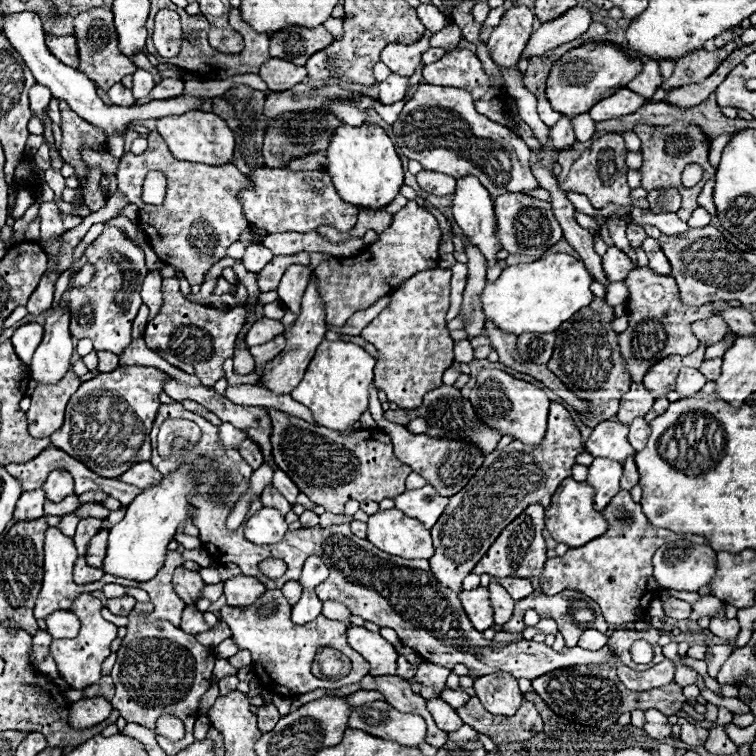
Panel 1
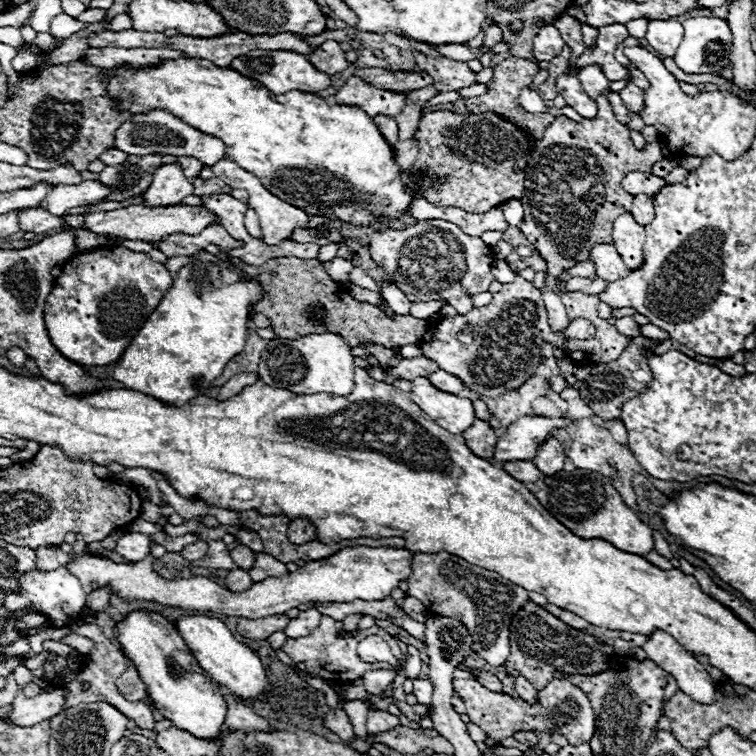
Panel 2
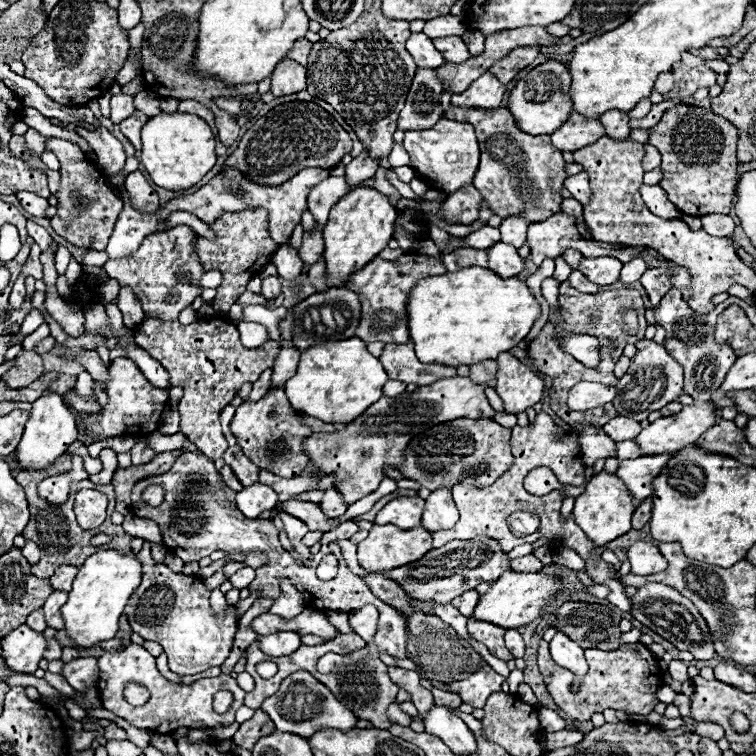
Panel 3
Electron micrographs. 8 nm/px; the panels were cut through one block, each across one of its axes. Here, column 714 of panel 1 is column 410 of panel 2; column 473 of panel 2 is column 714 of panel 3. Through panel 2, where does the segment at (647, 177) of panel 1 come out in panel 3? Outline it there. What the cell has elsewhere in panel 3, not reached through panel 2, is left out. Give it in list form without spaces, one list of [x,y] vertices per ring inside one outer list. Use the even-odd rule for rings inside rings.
[[[678,104],[668,108],[662,120],[648,132],[648,144],[658,148],[662,154],[660,168],[664,178],[660,180],[660,186],[664,186],[668,192],[670,202],[674,202],[684,214],[690,216],[728,214],[738,182],[736,128],[726,118],[706,108]]]

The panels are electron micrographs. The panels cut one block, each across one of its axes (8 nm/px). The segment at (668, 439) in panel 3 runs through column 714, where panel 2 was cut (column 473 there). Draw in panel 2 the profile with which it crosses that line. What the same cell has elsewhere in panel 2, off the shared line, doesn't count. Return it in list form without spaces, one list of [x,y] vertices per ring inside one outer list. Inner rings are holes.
[[[424,376],[414,378],[410,382],[410,398],[418,404],[420,410],[424,410],[434,422],[438,422],[438,426],[450,430],[450,434],[462,434],[474,424],[474,406],[468,398],[446,394],[426,382]]]

